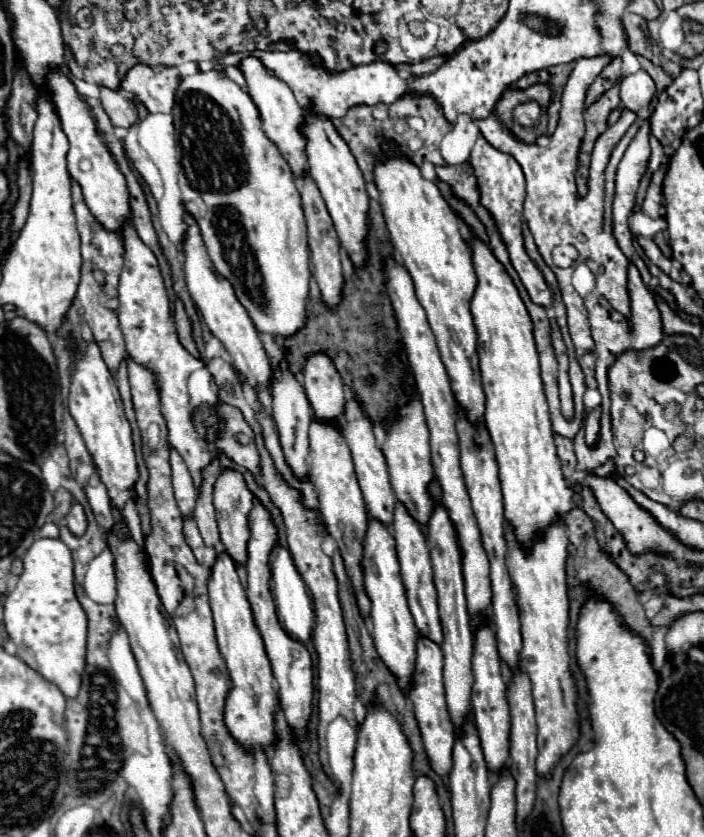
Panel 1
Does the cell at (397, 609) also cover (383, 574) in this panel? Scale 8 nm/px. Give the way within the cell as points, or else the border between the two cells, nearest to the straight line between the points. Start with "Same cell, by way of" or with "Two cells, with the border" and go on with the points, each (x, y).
Same cell, by way of (400, 606)

